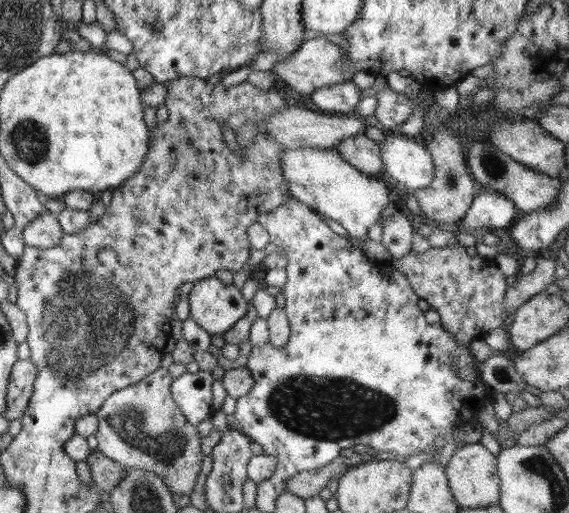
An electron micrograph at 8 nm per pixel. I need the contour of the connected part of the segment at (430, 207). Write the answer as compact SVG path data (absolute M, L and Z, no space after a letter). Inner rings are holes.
M442 122L440 127L433 130L430 137L431 139L427 139L427 141L421 137L420 141L433 157L433 166L435 166L433 183L431 183L429 188L415 191L407 188L407 196L413 196L419 202L421 213L433 220L435 224L451 228L462 220L472 207L479 185L470 175L461 152L460 142L451 130L447 128L447 124Z

